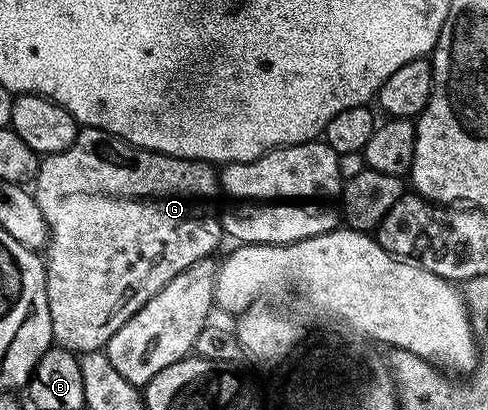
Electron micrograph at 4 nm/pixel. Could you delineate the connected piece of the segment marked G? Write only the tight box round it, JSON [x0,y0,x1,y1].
[31,128,223,355]

